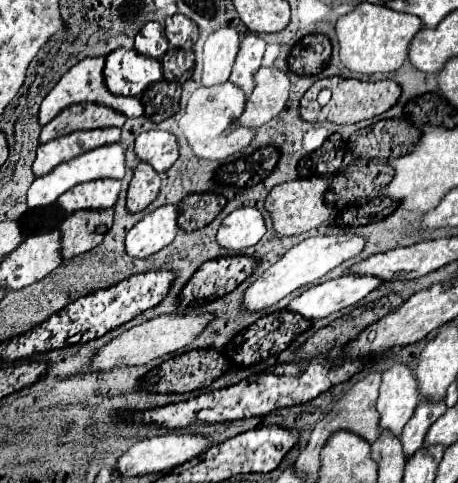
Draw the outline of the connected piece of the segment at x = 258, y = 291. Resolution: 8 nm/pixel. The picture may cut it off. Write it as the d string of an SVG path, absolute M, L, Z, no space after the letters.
M340 234L340 236L314 236L308 238L304 242L300 242L298 246L290 248L276 264L272 264L258 280L254 280L242 300L240 300L240 308L246 312L258 312L264 310L276 302L280 302L284 296L288 296L290 292L312 284L314 280L318 280L320 276L324 276L326 272L330 272L332 268L336 268L338 264L342 264L348 258L354 258L360 250L364 248L364 238L362 236L354 236L354 234Z

